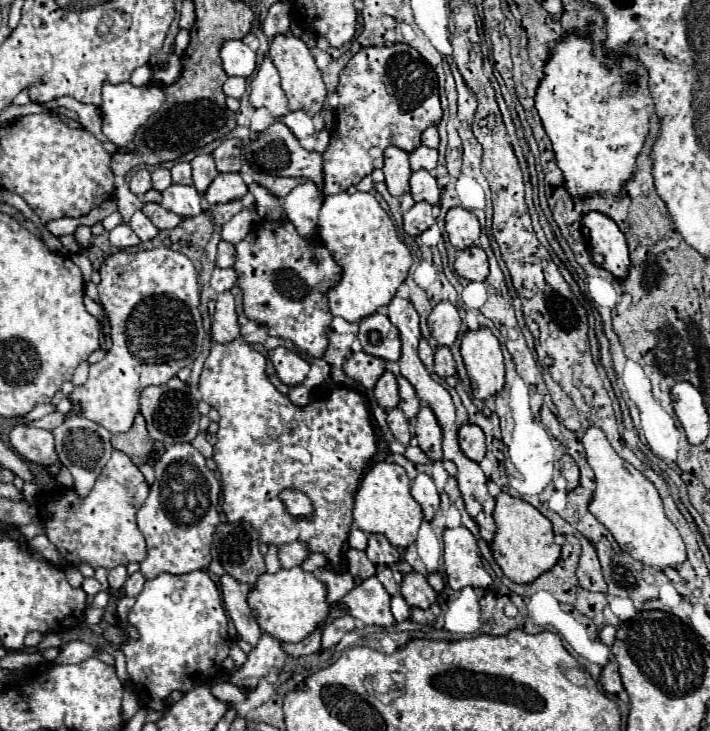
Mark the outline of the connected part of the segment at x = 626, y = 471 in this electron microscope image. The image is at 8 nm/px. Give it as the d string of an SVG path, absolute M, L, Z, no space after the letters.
M590 427L584 433L584 449L588 465L594 471L596 489L592 493L588 511L612 533L622 551L630 553L644 565L658 569L678 567L686 559L684 541L672 521L664 515L662 499L656 487L630 463L626 463L608 443L606 435L598 427Z

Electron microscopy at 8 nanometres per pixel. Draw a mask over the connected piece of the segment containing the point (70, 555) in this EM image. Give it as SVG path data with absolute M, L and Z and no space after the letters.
M114 451L84 501L74 491L62 491L62 495L46 499L46 535L74 567L88 563L92 567L114 569L132 561L140 563L146 557L146 543L136 525L136 511L142 507L146 495L148 483L144 475L122 451Z

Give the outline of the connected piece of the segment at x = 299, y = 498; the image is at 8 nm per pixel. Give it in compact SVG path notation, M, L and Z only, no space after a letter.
M286 489L286 491L282 491L280 499L282 499L282 503L284 503L288 515L292 515L292 517L304 517L304 519L310 519L310 515L314 513L314 507L312 507L310 499L308 499L306 493L302 493L302 491Z

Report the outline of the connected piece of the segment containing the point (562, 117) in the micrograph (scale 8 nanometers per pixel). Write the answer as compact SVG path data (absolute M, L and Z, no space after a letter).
M566 31L558 43L550 43L550 59L544 65L544 77L536 91L536 109L542 119L544 131L552 141L556 165L564 175L562 187L572 199L588 199L590 195L618 195L622 187L634 175L636 159L646 143L650 121L644 115L646 97L610 97L610 69L598 63L592 53L592 39L578 35L578 31Z

